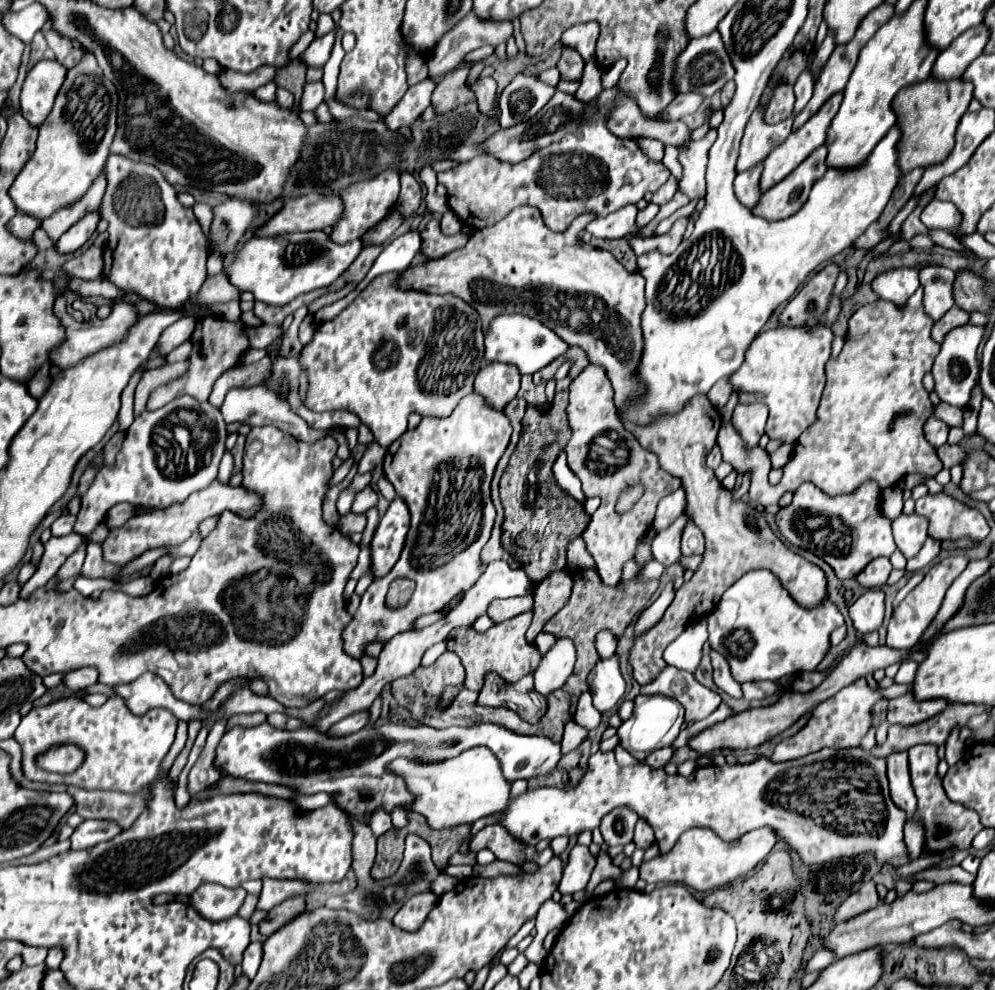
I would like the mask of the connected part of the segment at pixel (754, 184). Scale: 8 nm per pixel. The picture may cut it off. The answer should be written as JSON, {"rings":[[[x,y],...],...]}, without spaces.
{"rings":[[[755,164],[751,170],[745,170],[741,174],[735,176],[735,192],[737,192],[737,198],[747,206],[747,208],[753,208],[761,196],[759,192],[759,176],[761,176],[761,170],[763,170],[763,164]]]}

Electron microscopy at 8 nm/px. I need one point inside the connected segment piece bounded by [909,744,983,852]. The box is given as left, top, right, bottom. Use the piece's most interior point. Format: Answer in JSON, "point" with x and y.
{"point":[948,824]}

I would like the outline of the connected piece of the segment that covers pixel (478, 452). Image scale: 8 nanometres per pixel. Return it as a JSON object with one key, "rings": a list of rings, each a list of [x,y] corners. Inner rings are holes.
{"rings":[[[471,392],[455,406],[451,416],[447,418],[425,416],[415,430],[407,430],[387,448],[387,454],[383,460],[383,472],[387,480],[395,486],[397,496],[403,498],[405,504],[409,506],[411,528],[409,528],[399,562],[393,566],[393,570],[387,576],[379,580],[375,578],[371,586],[367,588],[367,592],[361,596],[361,606],[343,632],[347,654],[361,658],[365,644],[375,640],[387,642],[391,636],[395,636],[395,632],[411,630],[415,618],[419,618],[421,614],[439,612],[451,598],[455,598],[461,592],[467,592],[471,584],[475,584],[475,580],[481,576],[479,552],[489,540],[493,520],[495,520],[495,506],[491,502],[489,484],[493,478],[493,470],[509,444],[509,436],[511,436],[509,418],[501,410],[489,408],[479,394]],[[395,578],[411,578],[417,584],[409,604],[403,608],[397,608],[401,612],[389,610],[385,606],[387,588]]]}

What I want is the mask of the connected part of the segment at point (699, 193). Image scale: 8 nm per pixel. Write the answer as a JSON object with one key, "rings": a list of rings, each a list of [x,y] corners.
{"rings":[[[710,128],[701,140],[689,140],[685,146],[679,148],[679,162],[683,166],[679,192],[683,192],[689,200],[705,198],[705,166],[716,138],[716,129]]]}

